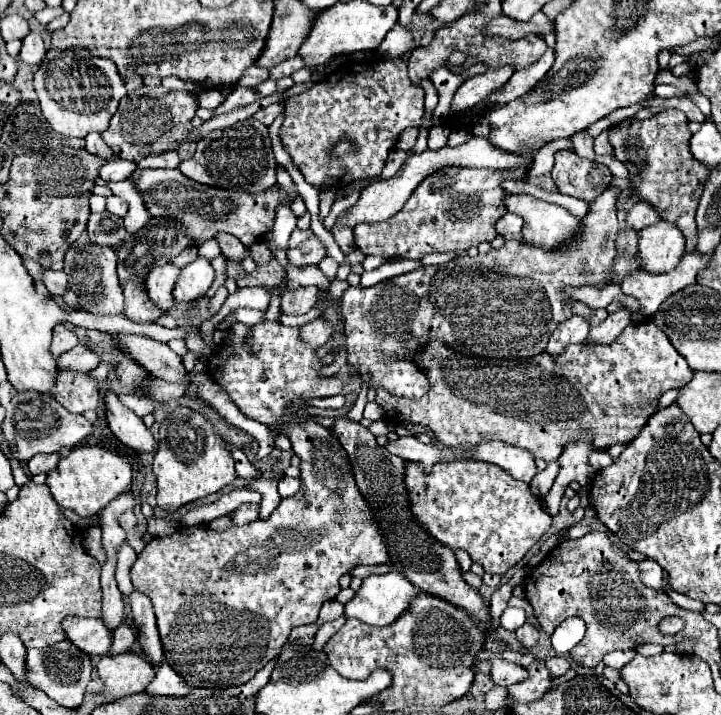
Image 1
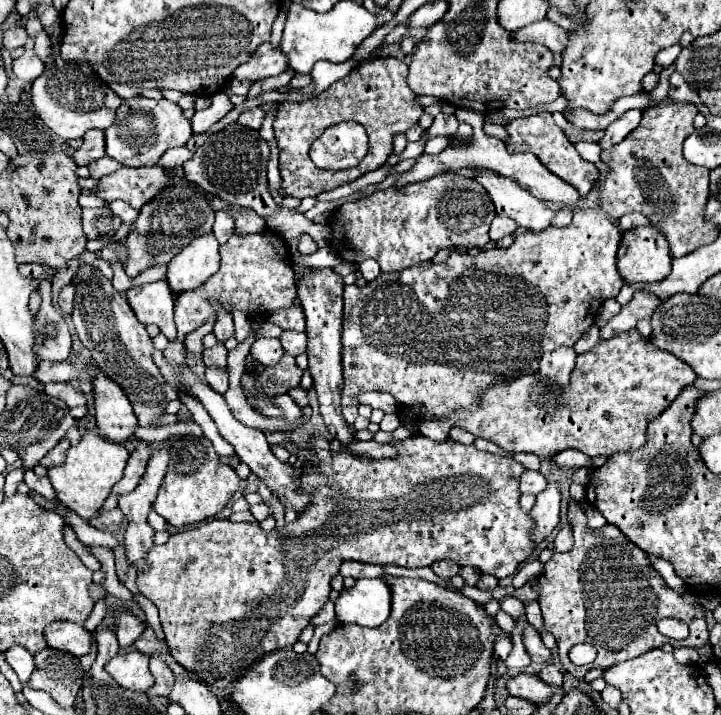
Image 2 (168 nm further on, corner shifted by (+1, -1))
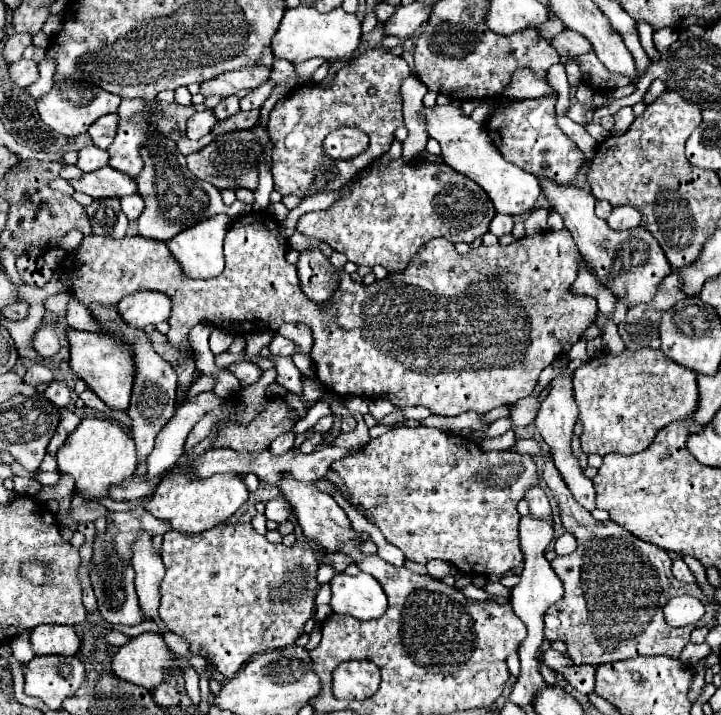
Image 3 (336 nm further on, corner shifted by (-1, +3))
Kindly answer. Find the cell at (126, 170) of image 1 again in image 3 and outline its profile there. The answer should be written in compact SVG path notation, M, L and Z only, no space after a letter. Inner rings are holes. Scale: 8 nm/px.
M86 146L78 152L78 162L76 166L84 172L94 172L100 170L104 166L108 166L108 152L106 150L98 150L96 146Z

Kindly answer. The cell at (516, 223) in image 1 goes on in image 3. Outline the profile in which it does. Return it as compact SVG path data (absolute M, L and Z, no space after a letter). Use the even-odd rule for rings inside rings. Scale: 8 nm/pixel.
M496 214L494 220L490 222L490 232L494 236L504 236L504 234L510 234L512 232L512 226L514 226L514 220L512 216L506 216L506 214Z

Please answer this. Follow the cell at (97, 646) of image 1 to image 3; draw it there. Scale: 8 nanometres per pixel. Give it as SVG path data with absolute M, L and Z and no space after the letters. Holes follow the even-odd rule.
M42 624L32 630L34 652L42 654L62 654L74 656L80 648L80 636L74 626L58 626L58 624Z

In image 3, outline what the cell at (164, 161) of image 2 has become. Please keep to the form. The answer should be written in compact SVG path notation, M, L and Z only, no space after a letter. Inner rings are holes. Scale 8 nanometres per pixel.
M206 134L204 138L200 138L200 140L190 140L190 138L180 138L178 140L178 150L182 152L182 154L192 154L192 152L198 152L200 148L204 148L206 144L210 144L214 140L214 134Z

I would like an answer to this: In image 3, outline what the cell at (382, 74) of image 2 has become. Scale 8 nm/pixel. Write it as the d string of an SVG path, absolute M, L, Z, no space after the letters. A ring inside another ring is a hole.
M366 50L358 58L350 60L344 68L336 72L334 84L322 88L318 84L304 84L296 88L290 96L280 100L270 112L268 134L274 142L272 150L272 174L274 190L282 196L312 196L318 192L338 190L342 184L350 182L368 164L378 160L390 150L394 142L394 130L404 124L400 84L412 72L402 56L388 50ZM374 88L376 94L368 94ZM336 124L354 124L370 136L370 150L352 160L330 160L322 154L322 140L336 128Z

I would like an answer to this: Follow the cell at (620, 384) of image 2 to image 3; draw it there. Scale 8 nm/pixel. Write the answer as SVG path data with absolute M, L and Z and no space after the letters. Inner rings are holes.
M642 348L642 350L624 350L622 354L600 352L598 356L590 358L574 372L574 394L578 400L578 422L582 422L582 450L586 454L600 454L606 456L610 452L620 454L636 454L650 446L656 436L656 430L670 424L670 420L686 418L694 410L698 400L698 386L696 386L696 372L686 370L684 366L672 362L662 350Z

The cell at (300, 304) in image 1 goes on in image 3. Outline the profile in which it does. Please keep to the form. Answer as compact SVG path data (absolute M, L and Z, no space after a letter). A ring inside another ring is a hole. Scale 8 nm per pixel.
M286 322L278 328L278 334L290 338L298 346L298 352L310 352L312 350L312 330L306 324Z

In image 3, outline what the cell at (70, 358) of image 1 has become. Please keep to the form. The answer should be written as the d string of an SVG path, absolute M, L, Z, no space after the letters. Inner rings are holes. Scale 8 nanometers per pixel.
M34 364L32 368L28 368L24 380L26 380L28 384L32 384L32 386L38 386L38 384L42 384L42 382L44 382L44 384L50 384L50 382L54 380L54 374L52 374L52 370L48 370L44 364Z

